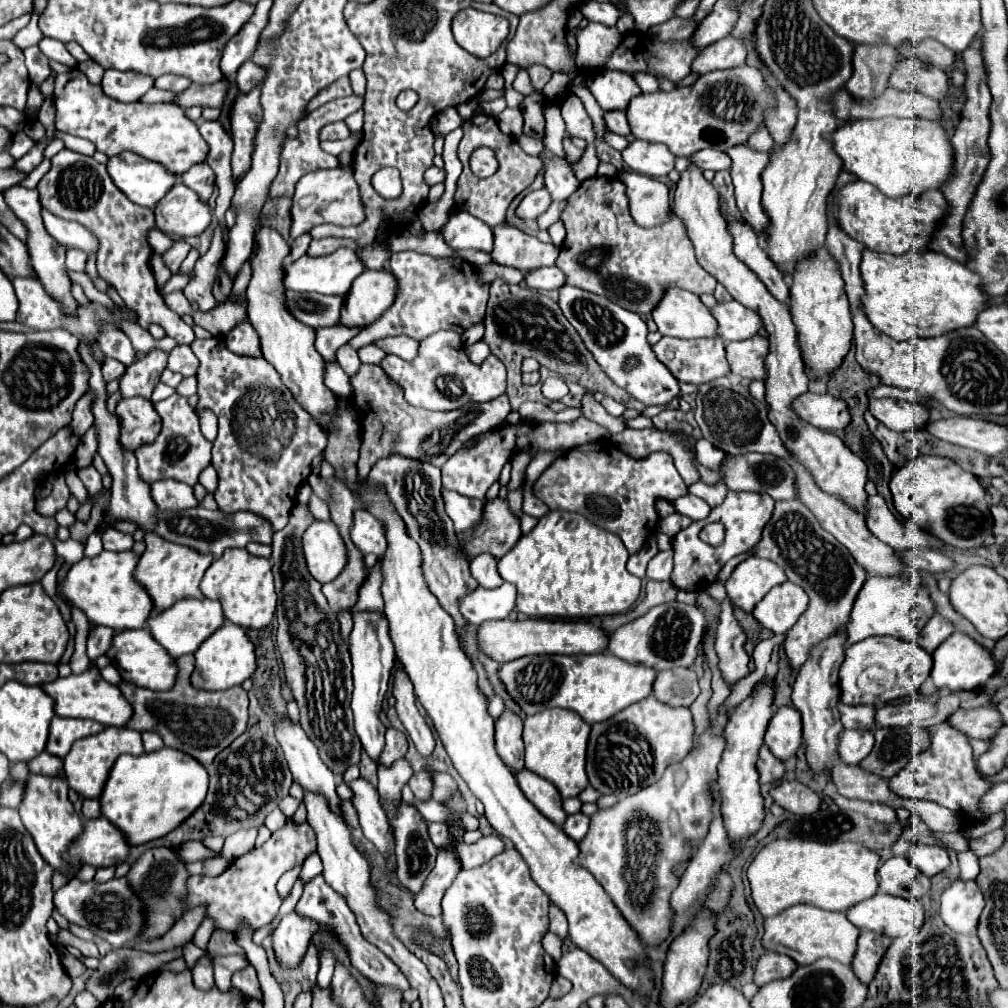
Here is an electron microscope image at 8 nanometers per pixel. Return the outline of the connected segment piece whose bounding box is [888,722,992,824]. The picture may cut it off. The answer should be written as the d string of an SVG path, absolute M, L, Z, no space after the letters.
M946 722L930 726L928 732L930 744L920 750L894 778L890 778L890 790L896 790L896 794L900 794L902 798L936 802L950 810L962 812L974 824L982 824L986 818L978 810L978 800L992 784L976 774L970 740L964 738L964 734L960 734L958 730L952 730L952 726L948 726Z

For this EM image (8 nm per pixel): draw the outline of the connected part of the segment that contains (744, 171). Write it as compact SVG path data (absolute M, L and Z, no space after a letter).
M738 144L726 150L732 158L730 176L736 190L736 202L742 218L756 228L756 232L764 230L764 210L760 210L762 198L762 182L760 174L768 164L768 154L750 148L748 144Z

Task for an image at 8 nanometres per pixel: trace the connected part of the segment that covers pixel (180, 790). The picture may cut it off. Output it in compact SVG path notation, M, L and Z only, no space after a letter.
M160 748L142 756L120 756L104 786L102 816L118 826L130 846L158 840L178 828L204 802L208 792L206 768L186 752Z

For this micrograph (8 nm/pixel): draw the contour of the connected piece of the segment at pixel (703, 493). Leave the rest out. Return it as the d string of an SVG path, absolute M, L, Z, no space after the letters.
M720 480L720 484L716 484L716 486L708 486L704 482L696 482L696 484L688 486L688 492L694 494L694 496L700 496L702 500L706 500L714 508L724 500L728 488L724 486L724 480Z

